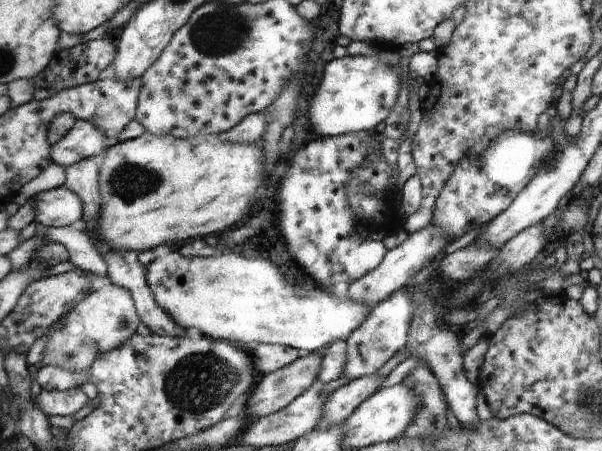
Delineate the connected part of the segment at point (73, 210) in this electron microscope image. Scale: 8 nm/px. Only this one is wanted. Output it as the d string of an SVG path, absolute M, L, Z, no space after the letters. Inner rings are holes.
M65 185L33 195L31 200L35 209L35 222L46 227L72 225L83 217L80 198Z

